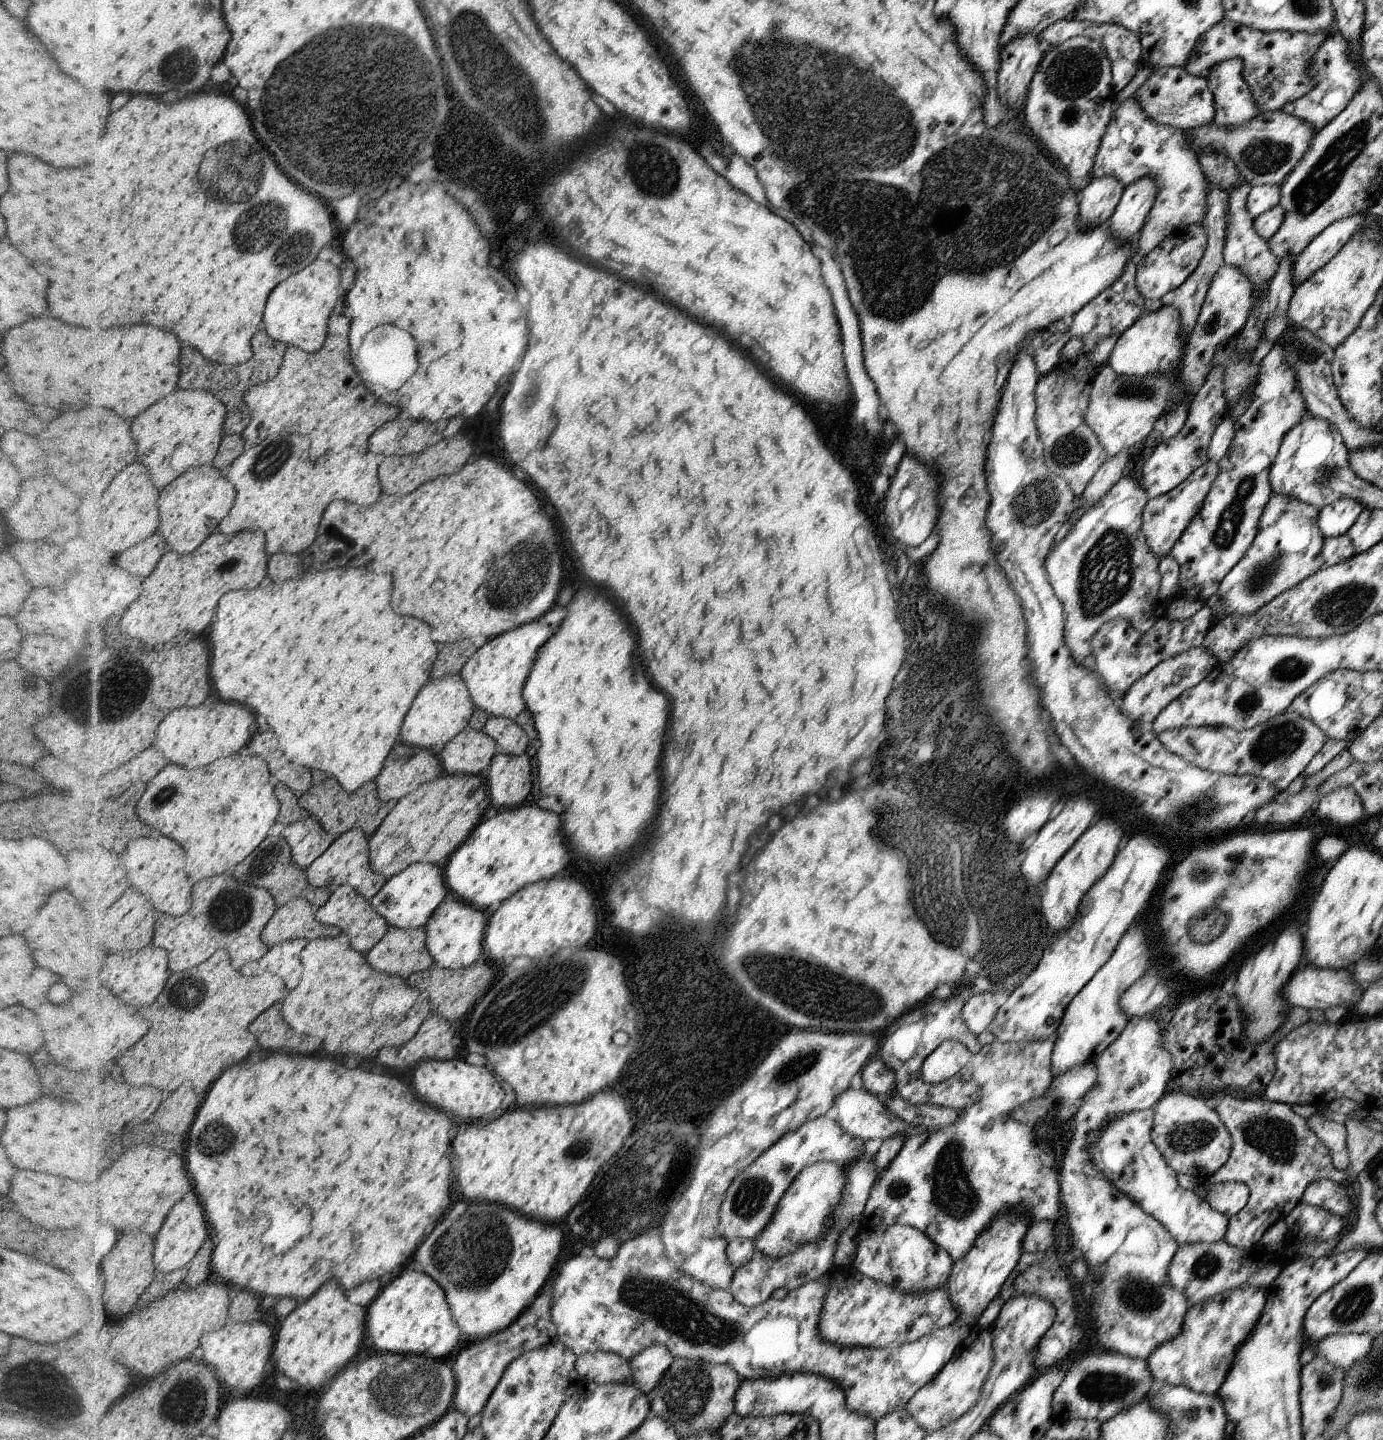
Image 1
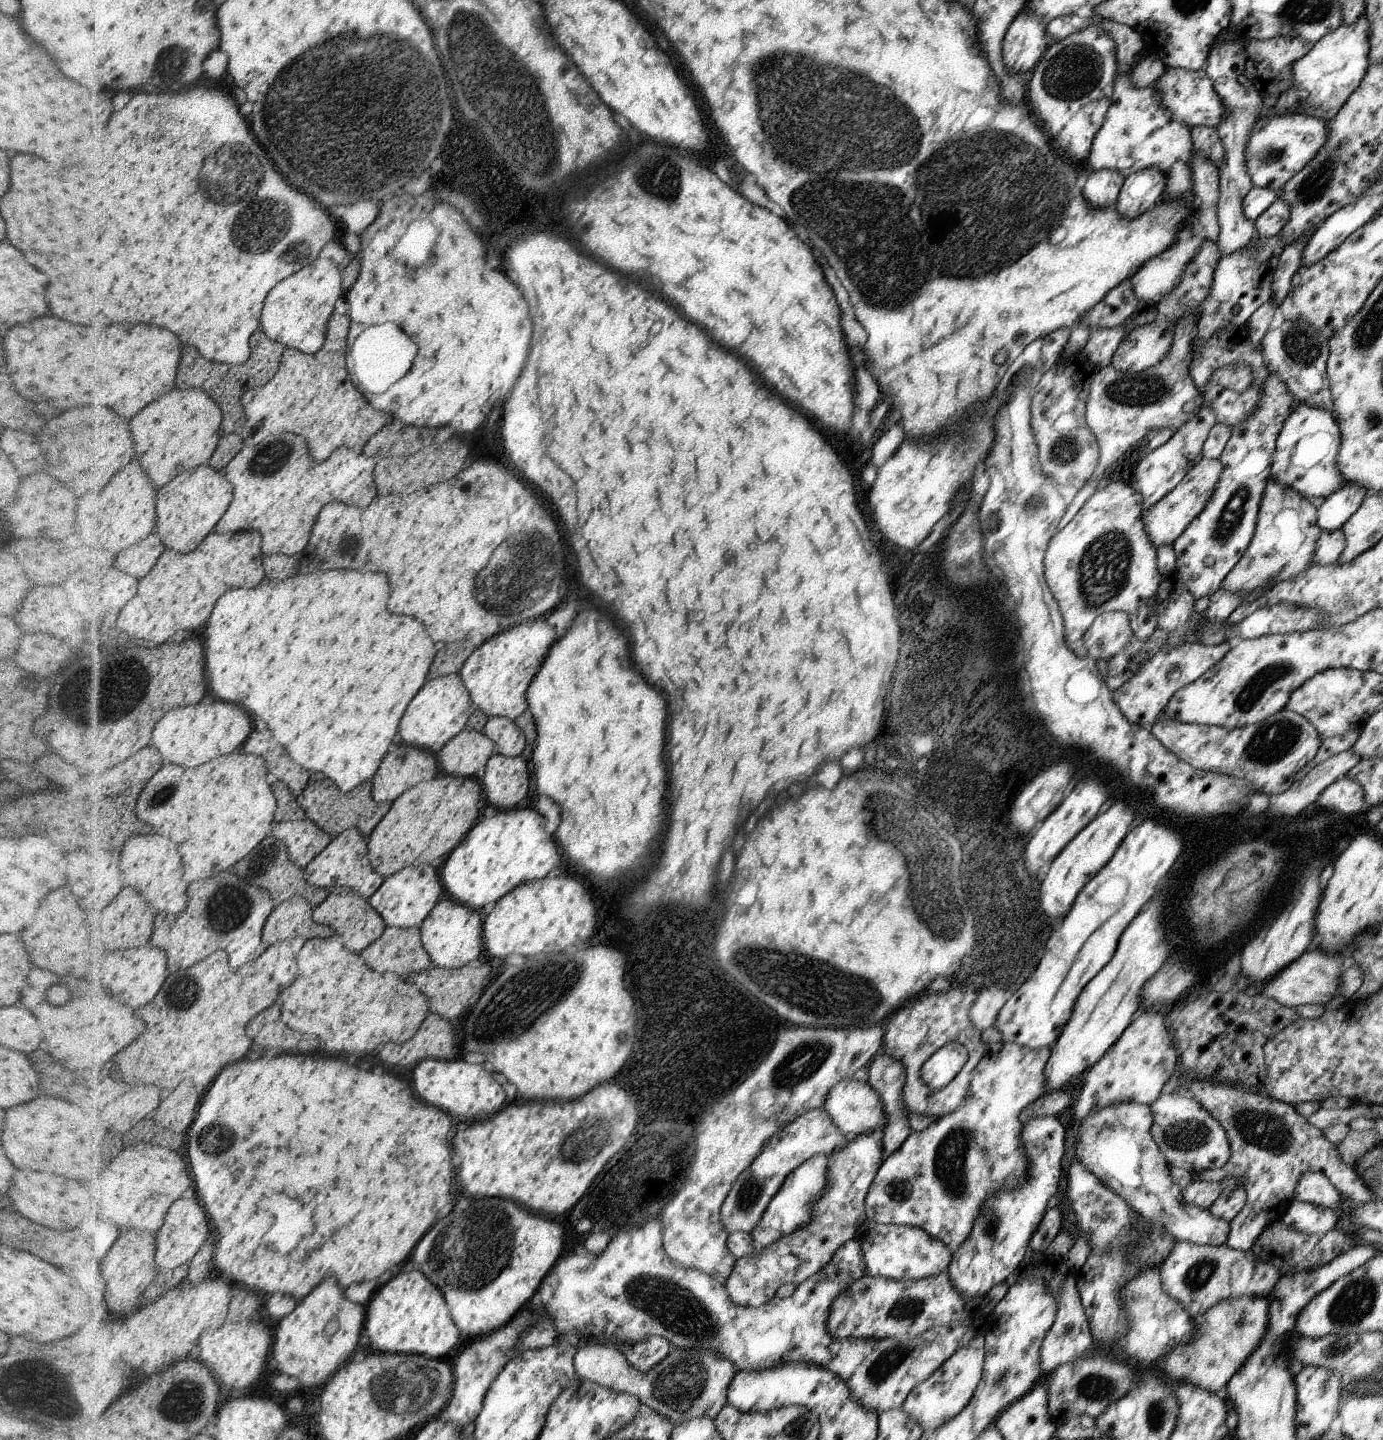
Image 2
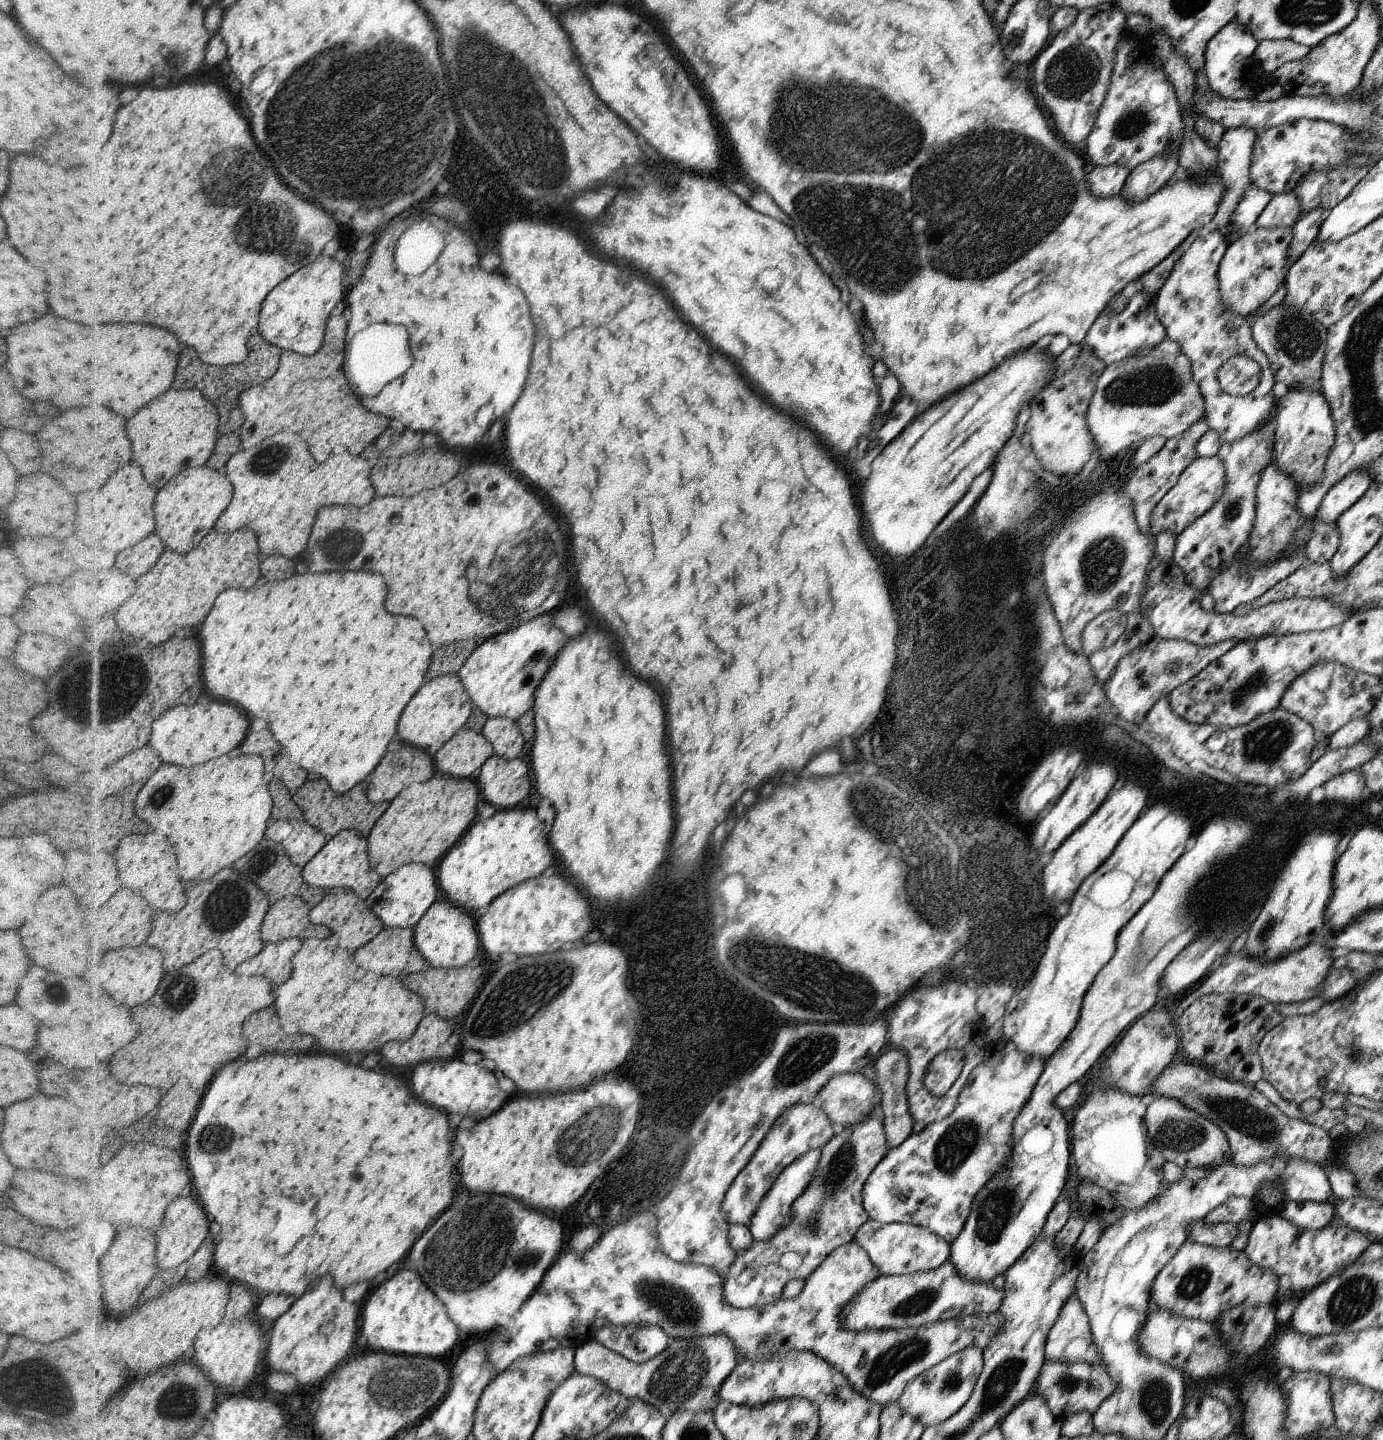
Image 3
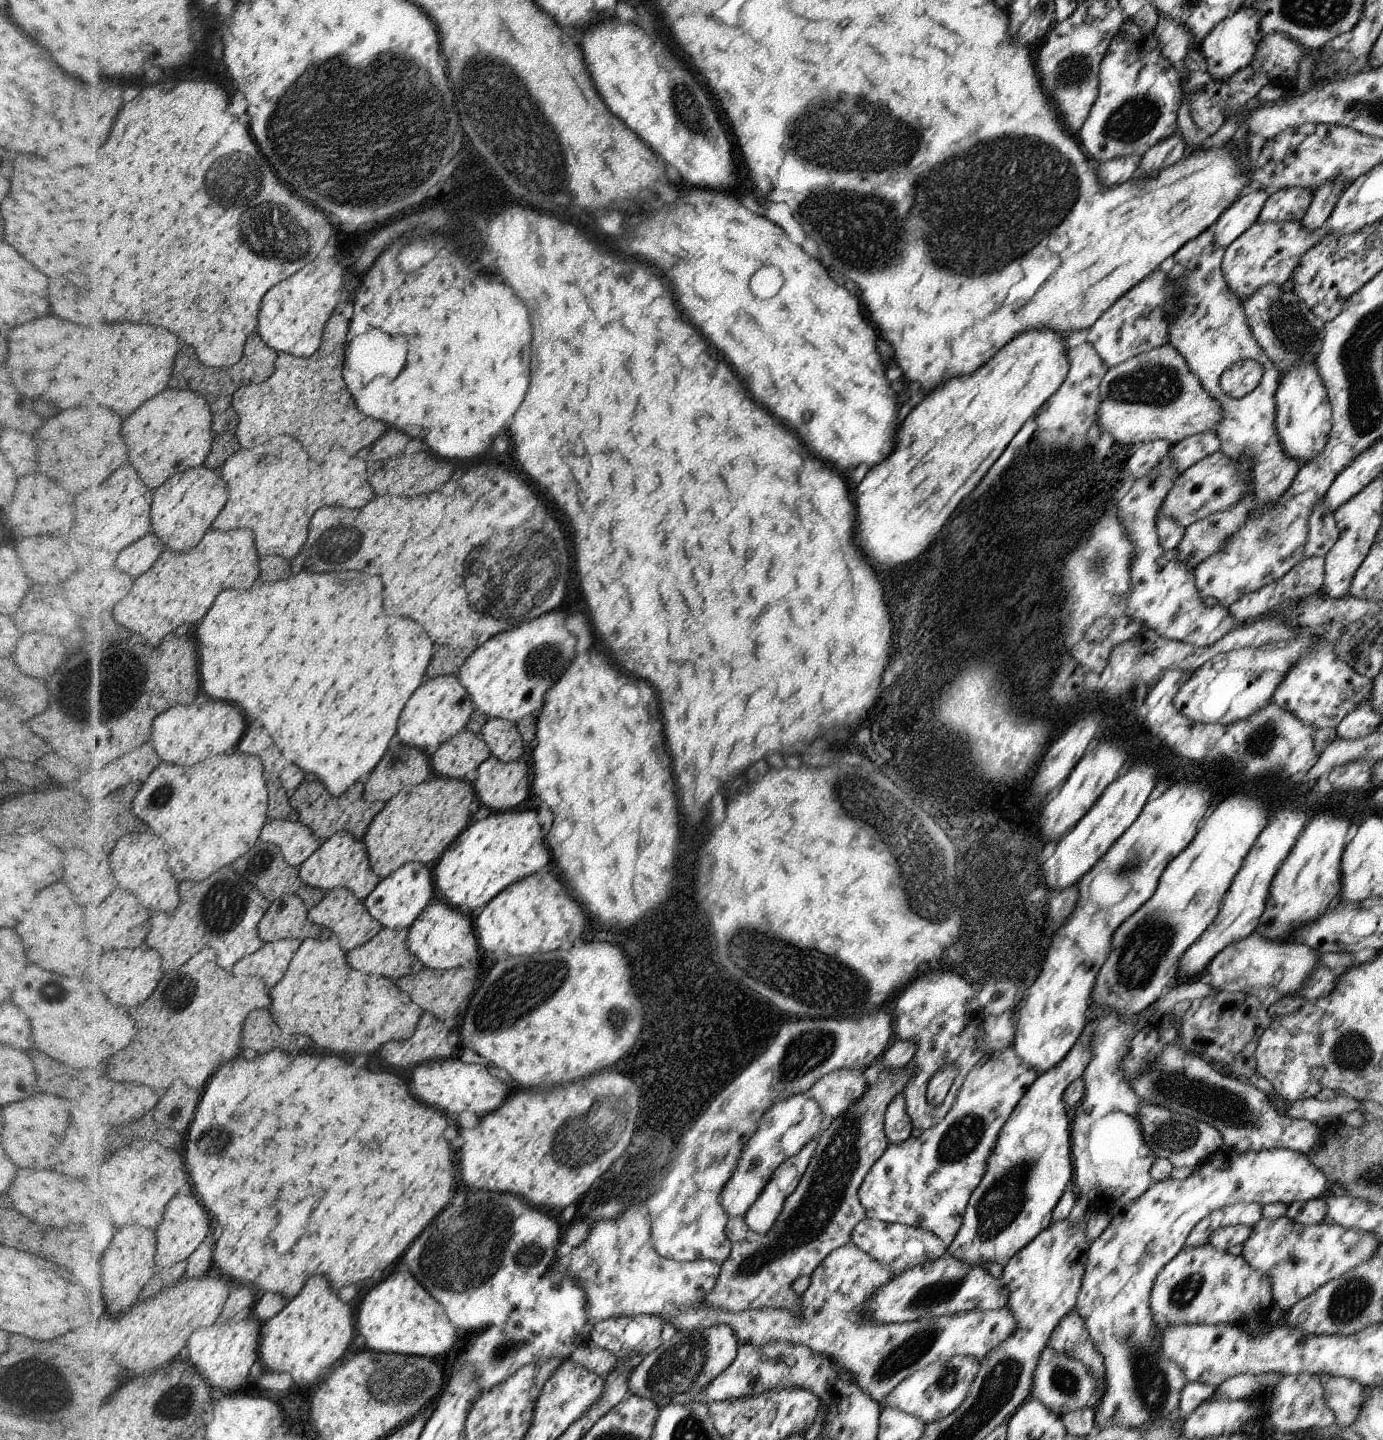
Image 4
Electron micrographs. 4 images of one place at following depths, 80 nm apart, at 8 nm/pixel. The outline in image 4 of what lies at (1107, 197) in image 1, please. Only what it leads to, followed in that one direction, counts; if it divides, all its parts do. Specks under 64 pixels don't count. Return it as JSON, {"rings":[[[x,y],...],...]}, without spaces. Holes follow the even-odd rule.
{"rings":[[[1132,155],[1100,163],[1096,166],[1097,179],[1108,188],[1124,184],[1136,174],[1141,158],[1138,155]]]}

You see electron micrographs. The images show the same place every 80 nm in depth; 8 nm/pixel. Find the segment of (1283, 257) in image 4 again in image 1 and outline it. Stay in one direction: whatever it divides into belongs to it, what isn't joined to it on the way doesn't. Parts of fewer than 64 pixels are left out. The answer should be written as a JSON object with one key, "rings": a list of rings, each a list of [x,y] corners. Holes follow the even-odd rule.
{"rings":[[[1223,264],[1216,276],[1212,279],[1205,301],[1201,306],[1197,318],[1197,324],[1188,336],[1185,346],[1184,364],[1181,366],[1181,384],[1185,385],[1188,395],[1186,403],[1180,403],[1173,408],[1169,414],[1166,414],[1166,430],[1162,434],[1162,440],[1172,438],[1186,422],[1189,404],[1195,395],[1195,392],[1206,382],[1208,373],[1214,367],[1212,362],[1217,351],[1218,345],[1228,339],[1234,339],[1242,330],[1242,327],[1248,320],[1251,308],[1258,302],[1264,300],[1266,293],[1255,293],[1252,283],[1244,276],[1240,269]]]}

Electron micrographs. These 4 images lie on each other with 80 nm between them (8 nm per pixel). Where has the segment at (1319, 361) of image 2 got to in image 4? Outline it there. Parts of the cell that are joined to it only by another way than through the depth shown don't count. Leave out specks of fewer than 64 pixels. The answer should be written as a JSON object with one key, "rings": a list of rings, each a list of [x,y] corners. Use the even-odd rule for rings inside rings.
{"rings":[[[1274,283],[1263,286],[1242,303],[1254,338],[1281,378],[1297,363],[1312,363],[1326,334],[1325,322],[1318,318],[1292,291]]]}

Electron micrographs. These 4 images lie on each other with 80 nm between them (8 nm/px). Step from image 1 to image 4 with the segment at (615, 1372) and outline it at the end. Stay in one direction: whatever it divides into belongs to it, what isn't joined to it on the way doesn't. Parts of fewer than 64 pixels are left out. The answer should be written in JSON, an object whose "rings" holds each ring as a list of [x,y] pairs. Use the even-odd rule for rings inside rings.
{"rings":[[[730,1325],[706,1331],[676,1331],[670,1340],[636,1362],[628,1377],[629,1394],[653,1400],[660,1407],[694,1404],[709,1384],[730,1368],[737,1358],[738,1348],[737,1335]],[[588,1339],[577,1348],[570,1358],[581,1367],[590,1372],[594,1372],[602,1378],[610,1375],[619,1362],[614,1353],[608,1352],[605,1348],[600,1348],[594,1341]]]}

